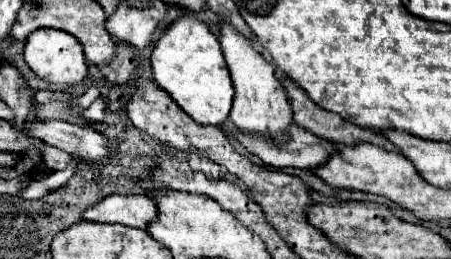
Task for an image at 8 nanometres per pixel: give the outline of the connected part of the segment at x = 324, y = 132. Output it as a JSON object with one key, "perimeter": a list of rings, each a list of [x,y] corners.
{"perimeter":[[[284,81],[284,89],[288,93],[288,99],[292,97],[294,123],[312,131],[314,135],[330,139],[332,143],[342,143],[342,145],[352,145],[352,147],[358,143],[372,143],[386,151],[400,153],[398,147],[394,147],[394,143],[390,143],[382,133],[376,133],[366,127],[358,127],[342,119],[340,115],[334,115],[332,111],[324,111],[298,85]]]}

